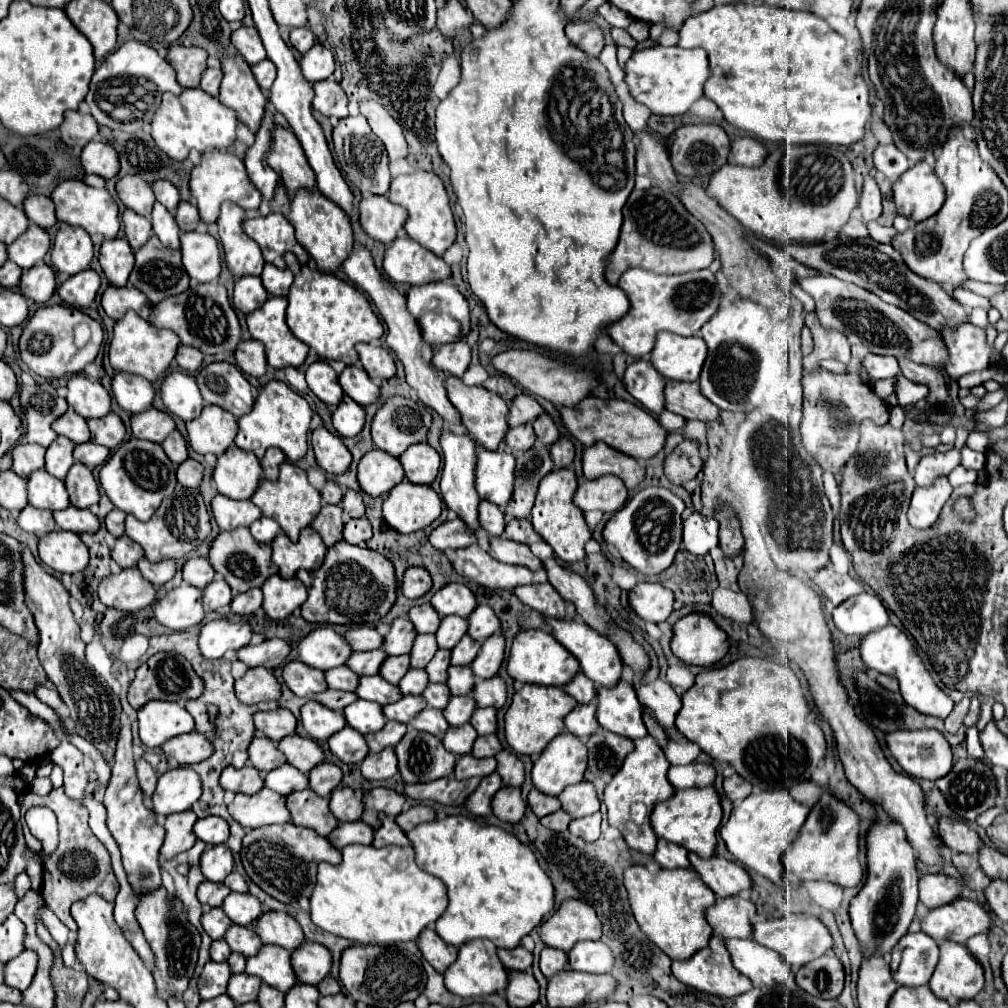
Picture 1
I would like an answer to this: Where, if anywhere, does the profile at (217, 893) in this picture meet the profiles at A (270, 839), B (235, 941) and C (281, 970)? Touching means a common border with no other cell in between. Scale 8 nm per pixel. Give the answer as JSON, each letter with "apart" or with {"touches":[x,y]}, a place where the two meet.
{"A":"apart","B":"apart","C":"apart"}

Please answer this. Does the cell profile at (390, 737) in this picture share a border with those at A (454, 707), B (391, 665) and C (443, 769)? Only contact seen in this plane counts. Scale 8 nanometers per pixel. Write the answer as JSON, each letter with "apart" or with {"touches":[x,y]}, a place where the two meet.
{"A":"apart","B":"apart","C":{"touches":[401,738]}}

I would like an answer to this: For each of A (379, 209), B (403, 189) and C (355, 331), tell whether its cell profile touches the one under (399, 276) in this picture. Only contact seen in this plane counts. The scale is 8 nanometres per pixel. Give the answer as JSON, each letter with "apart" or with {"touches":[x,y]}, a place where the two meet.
{"A":{"touches":[394,239]},"B":{"touches":[422,245]},"C":"apart"}

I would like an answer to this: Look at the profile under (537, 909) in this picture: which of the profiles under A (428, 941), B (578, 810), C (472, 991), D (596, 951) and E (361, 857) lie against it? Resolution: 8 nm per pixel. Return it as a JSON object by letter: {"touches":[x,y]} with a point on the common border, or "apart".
{"A":{"touches":[443,938]},"B":"apart","C":{"touches":[480,938]},"D":"apart","E":{"touches":[435,877]}}

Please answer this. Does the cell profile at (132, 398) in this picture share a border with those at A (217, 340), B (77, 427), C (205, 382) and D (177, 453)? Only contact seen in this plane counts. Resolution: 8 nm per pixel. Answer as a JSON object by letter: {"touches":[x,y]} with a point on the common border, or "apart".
{"A":"apart","B":"apart","C":"apart","D":"apart"}

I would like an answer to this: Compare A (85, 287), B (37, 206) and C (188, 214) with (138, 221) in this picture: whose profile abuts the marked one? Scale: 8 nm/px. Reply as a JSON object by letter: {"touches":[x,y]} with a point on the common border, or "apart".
{"A":"apart","B":"apart","C":"apart"}

